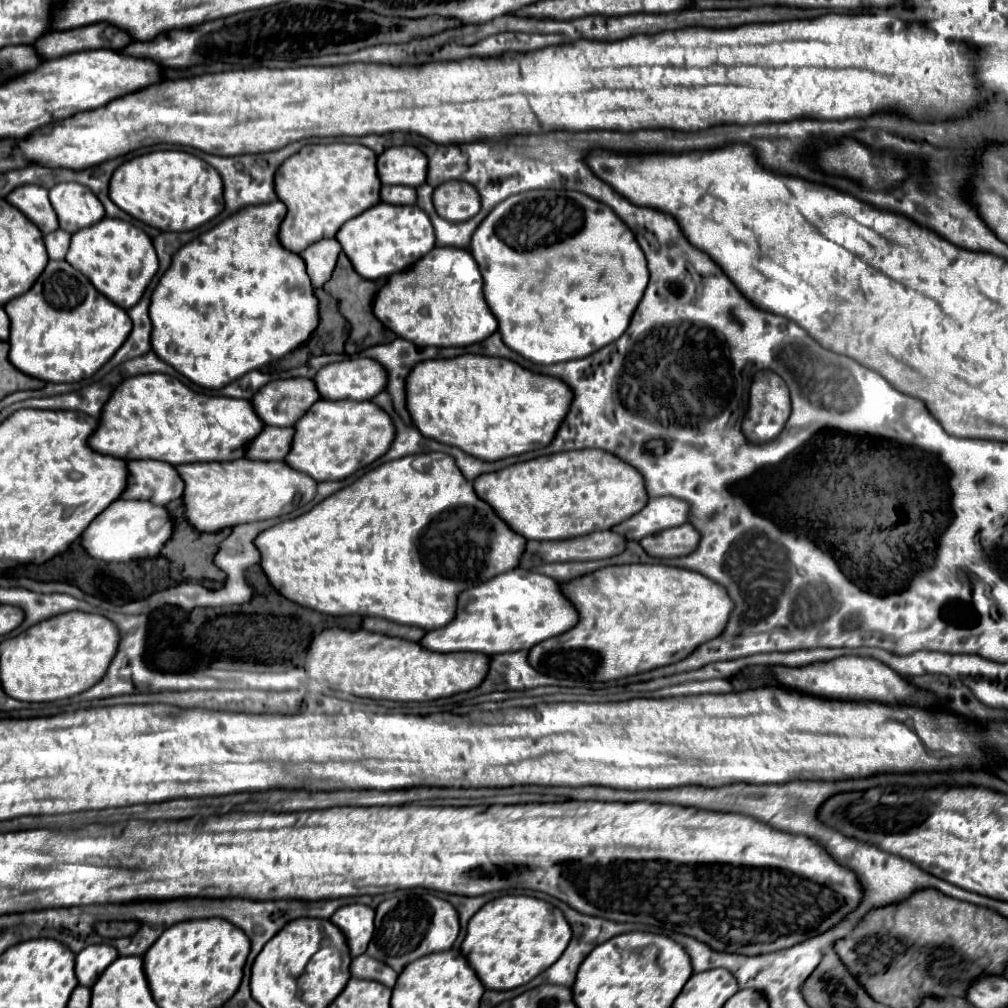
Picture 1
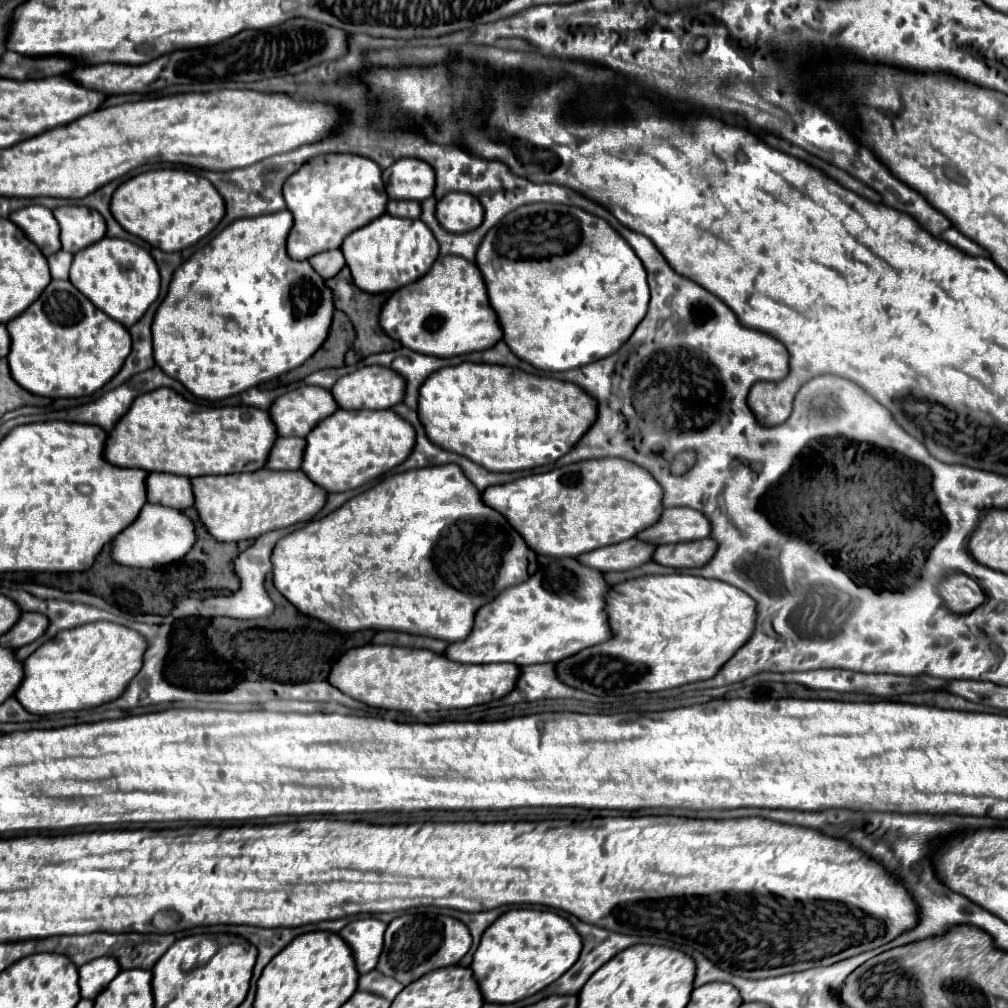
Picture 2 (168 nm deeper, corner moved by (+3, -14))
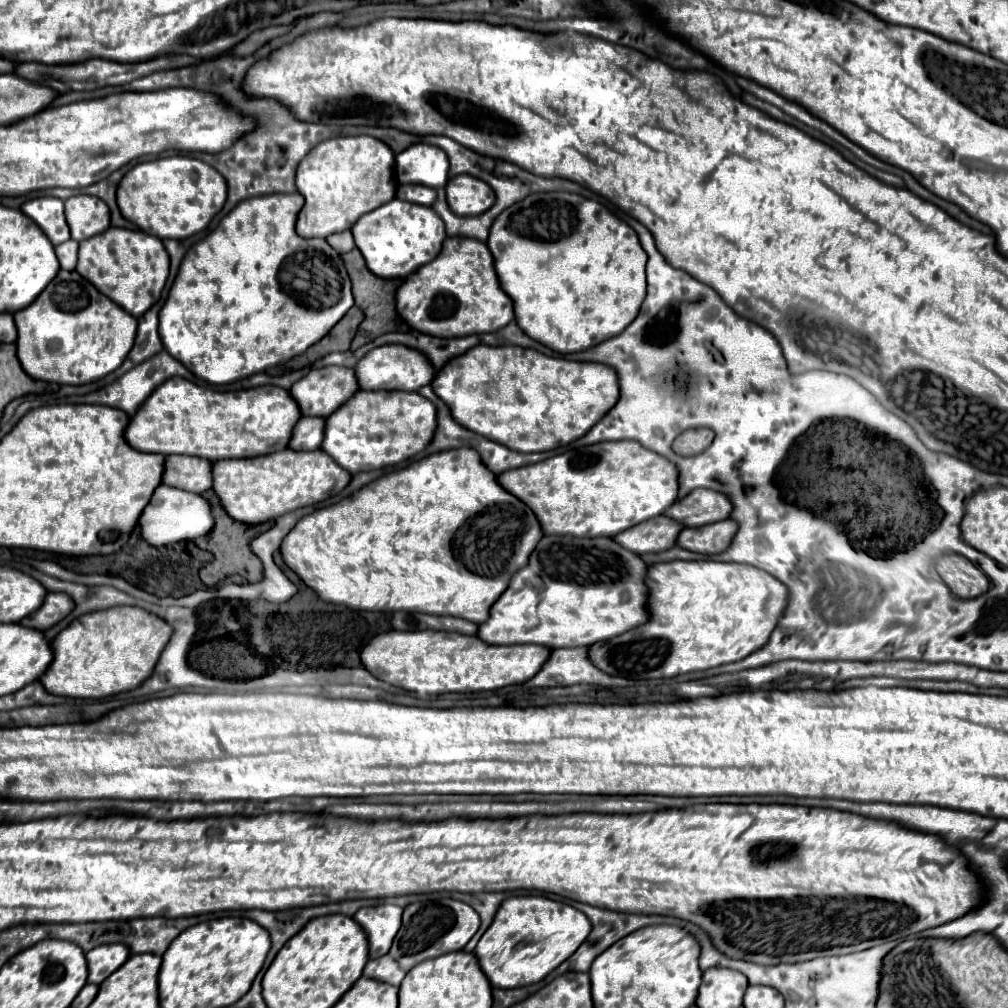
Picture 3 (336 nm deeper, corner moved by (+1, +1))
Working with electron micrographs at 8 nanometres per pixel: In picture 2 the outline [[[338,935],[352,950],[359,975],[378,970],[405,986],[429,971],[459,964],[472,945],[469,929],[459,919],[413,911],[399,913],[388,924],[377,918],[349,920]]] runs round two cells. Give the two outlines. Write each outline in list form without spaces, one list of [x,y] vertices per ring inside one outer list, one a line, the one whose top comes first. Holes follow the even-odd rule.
[[[425,912],[399,913],[387,924],[384,932],[383,951],[375,970],[409,985],[429,971],[459,964],[472,945],[472,936],[464,922],[447,915],[429,915]]]
[[[356,918],[349,920],[338,933],[352,950],[359,975],[375,970],[383,951],[386,928],[387,924],[377,918]]]

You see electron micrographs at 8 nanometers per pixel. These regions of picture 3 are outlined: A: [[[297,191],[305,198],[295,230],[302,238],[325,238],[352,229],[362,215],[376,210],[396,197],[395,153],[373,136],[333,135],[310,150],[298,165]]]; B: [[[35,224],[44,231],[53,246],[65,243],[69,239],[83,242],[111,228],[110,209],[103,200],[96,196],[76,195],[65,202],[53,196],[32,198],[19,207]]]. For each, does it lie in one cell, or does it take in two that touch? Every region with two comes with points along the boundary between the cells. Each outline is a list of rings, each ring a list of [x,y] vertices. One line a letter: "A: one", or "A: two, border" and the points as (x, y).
A: one
B: two, border (64, 202), (64, 217), (71, 238)

